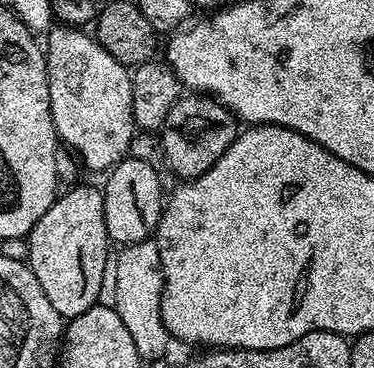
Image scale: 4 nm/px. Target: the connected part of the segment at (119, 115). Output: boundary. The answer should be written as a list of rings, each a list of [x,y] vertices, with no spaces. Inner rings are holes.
[[[51,27],[44,36],[44,51],[52,122],[59,141],[82,155],[84,167],[105,173],[129,153],[136,134],[131,69],[117,61],[89,31],[80,28]]]

